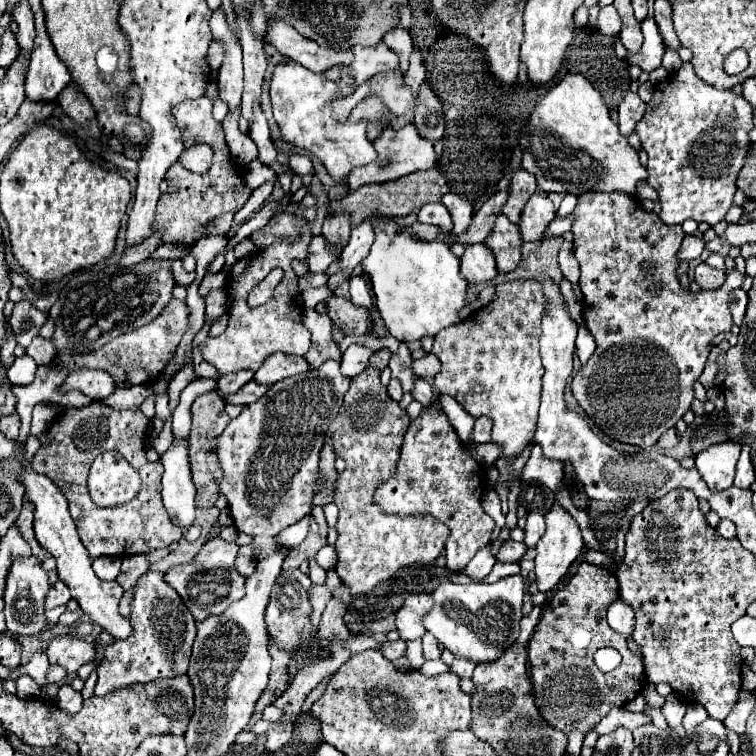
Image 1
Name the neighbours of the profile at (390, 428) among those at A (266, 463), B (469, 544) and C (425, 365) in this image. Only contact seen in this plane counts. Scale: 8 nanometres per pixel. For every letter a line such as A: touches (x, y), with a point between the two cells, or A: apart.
A: touches (338, 411)
B: touches (407, 516)
C: apart

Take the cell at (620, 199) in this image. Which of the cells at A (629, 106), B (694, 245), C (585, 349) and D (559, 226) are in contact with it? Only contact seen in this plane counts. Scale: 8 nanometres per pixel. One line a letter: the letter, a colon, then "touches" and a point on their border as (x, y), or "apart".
A: apart
B: touches (678, 249)
C: touches (594, 341)
D: touches (573, 221)

